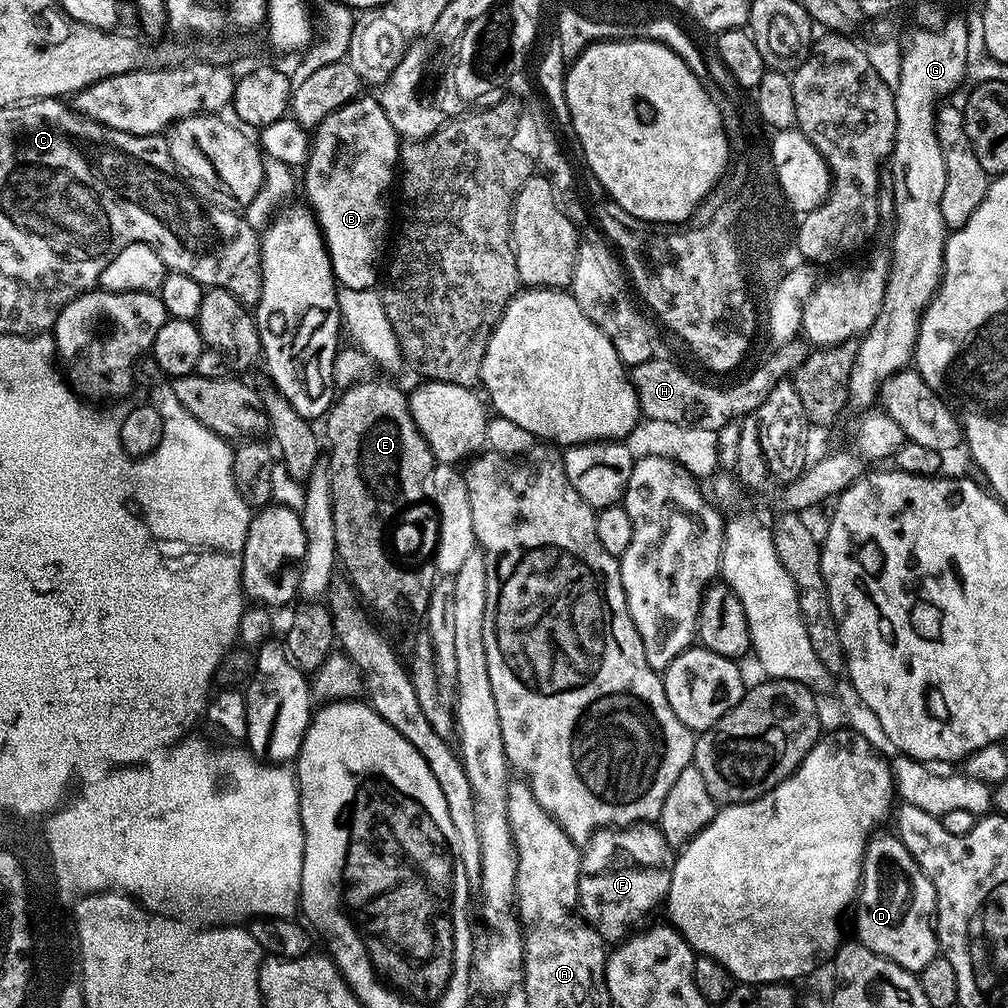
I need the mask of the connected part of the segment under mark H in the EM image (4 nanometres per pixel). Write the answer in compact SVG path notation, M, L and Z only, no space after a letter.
M800 338L782 345L765 364L757 363L751 369L755 372L756 379L750 379L737 391L709 391L703 379L695 380L694 377L687 376L674 361L659 360L659 358L635 365L631 369L630 379L640 403L641 413L645 417L719 433L721 431L720 424L728 424L731 420L736 419L739 421L741 418L749 416L758 406L762 406L766 394L770 394L770 390L774 390L774 386L779 380L791 377L809 351L809 345Z

